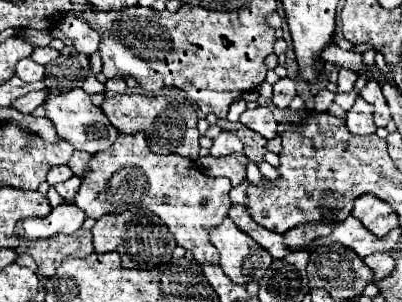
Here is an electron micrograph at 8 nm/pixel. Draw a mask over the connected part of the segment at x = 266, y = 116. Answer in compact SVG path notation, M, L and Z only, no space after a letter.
M259 106L259 108L253 108L253 110L245 110L241 114L241 124L259 132L265 138L275 138L275 134L277 134L277 122L275 122L273 112L269 108Z

